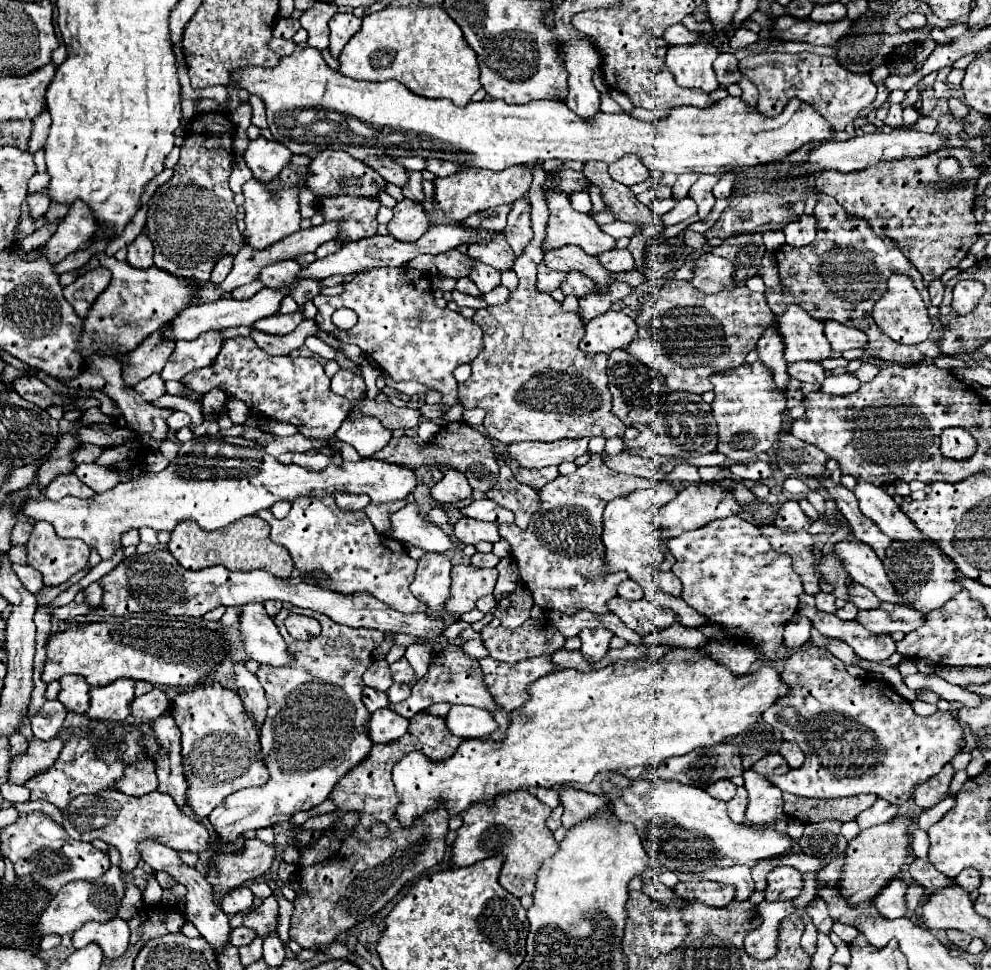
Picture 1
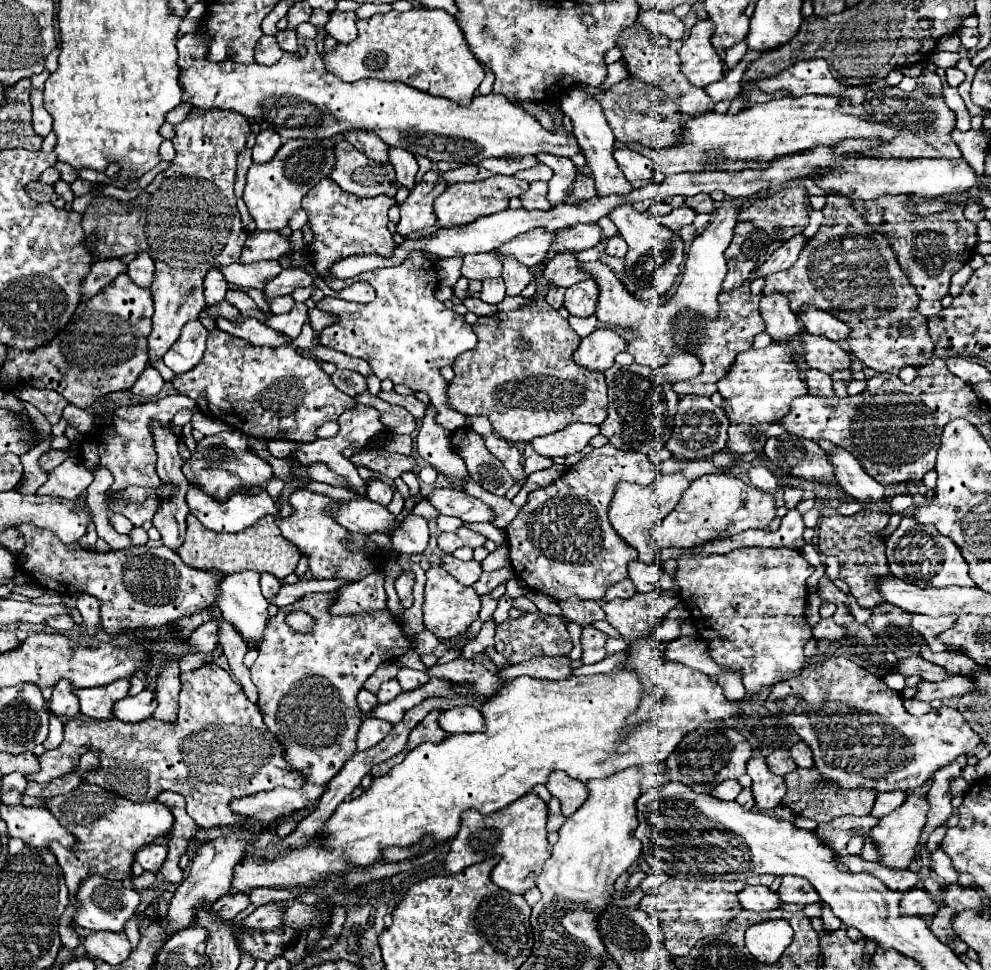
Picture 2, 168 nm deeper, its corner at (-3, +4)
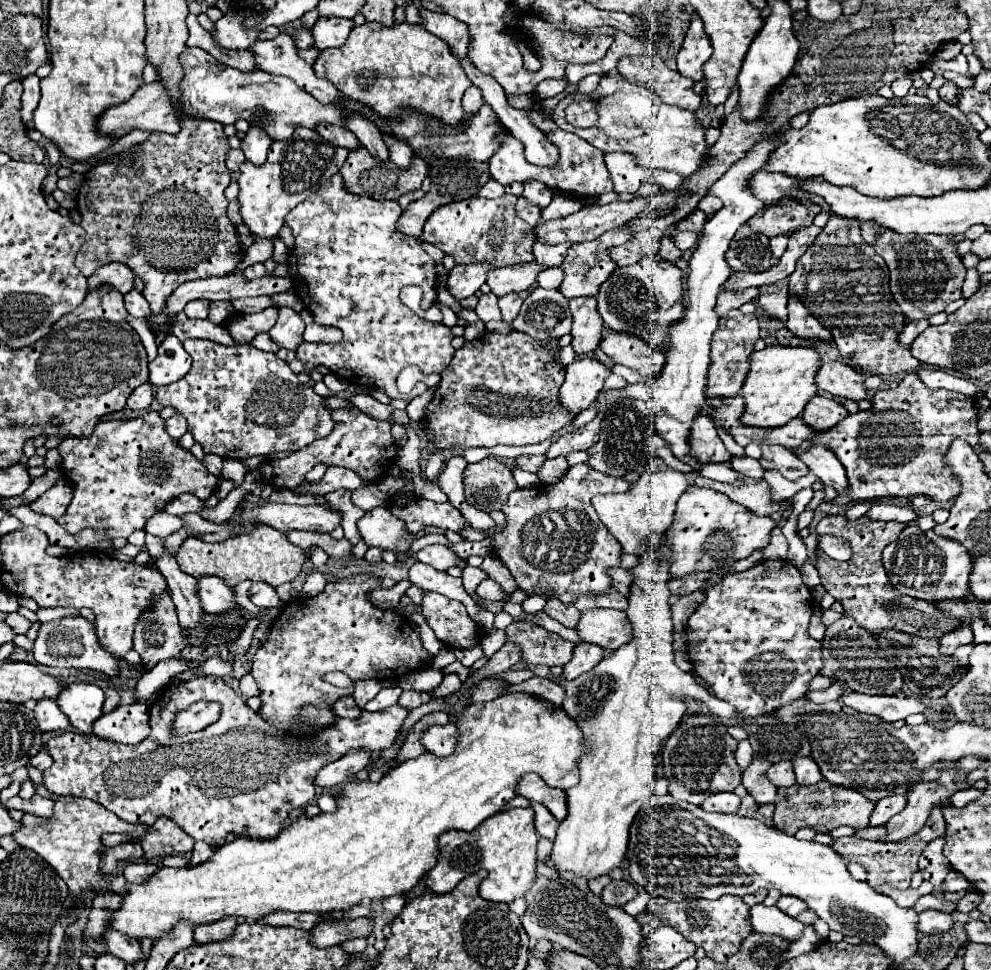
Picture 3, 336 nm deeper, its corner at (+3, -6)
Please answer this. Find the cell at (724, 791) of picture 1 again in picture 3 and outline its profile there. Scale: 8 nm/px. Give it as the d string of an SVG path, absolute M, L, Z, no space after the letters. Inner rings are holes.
M720 792L720 794L710 794L704 802L702 808L706 812L724 812L724 814L734 814L740 808L740 798L734 792Z

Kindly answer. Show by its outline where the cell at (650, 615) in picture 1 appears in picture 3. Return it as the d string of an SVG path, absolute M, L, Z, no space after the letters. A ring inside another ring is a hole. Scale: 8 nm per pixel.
M598 608L582 612L576 630L584 642L598 644L608 650L618 650L632 640L632 624L628 622L626 612L620 610Z

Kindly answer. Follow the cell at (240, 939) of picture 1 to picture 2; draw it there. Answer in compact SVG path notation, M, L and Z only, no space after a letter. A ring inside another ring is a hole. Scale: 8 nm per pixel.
M280 902L264 904L258 906L238 928L248 928L248 930L274 930L282 924L284 918L284 908Z

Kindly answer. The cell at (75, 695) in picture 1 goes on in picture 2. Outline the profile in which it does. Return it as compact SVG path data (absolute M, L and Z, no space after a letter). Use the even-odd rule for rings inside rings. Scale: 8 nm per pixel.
M60 680L54 686L52 698L48 702L48 710L56 716L66 716L66 718L74 718L74 716L80 714L78 698L74 696L74 688L68 680Z

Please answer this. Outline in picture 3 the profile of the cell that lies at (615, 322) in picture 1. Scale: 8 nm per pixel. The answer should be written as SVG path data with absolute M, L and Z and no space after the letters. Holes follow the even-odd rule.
M580 358L566 366L566 380L560 388L560 402L562 406L578 414L588 408L598 392L604 386L604 380L612 374L612 368L594 360L594 358Z

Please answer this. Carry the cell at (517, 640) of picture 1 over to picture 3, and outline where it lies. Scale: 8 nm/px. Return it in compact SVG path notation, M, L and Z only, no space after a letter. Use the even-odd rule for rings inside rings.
M528 620L512 622L506 628L506 642L520 646L522 664L526 666L564 666L574 650L572 642Z

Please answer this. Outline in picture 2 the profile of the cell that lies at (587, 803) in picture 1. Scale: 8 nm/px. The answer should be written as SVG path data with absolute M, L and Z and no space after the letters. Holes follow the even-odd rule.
M552 772L546 780L546 788L554 798L560 800L564 816L574 814L588 798L586 786L574 778L566 776L566 772Z

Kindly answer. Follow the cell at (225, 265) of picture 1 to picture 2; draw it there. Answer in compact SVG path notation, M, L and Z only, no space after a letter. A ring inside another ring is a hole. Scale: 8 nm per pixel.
M212 268L206 278L204 278L204 300L206 300L206 306L214 306L218 302L224 300L224 294L228 290L228 284L226 280L222 280L222 274L218 272L218 268Z

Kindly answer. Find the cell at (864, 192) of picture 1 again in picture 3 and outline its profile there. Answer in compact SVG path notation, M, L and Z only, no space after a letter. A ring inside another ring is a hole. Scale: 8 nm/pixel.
M860 222L860 230L864 242L874 246L876 254L884 258L890 270L890 290L894 294L894 300L904 310L906 320L930 318L962 296L966 268L956 252L958 244L954 242L954 236L928 234L910 242L906 240L906 236L896 234L894 230L876 226L876 222Z

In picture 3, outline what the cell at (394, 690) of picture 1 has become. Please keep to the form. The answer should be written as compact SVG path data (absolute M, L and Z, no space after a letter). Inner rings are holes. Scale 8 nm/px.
M386 686L386 688L382 688L382 690L376 694L376 698L374 698L374 700L370 700L370 702L364 706L364 710L374 712L374 710L388 708L388 706L392 706L392 704L396 704L396 702L398 702L400 694L402 694L402 688L400 688L400 686Z

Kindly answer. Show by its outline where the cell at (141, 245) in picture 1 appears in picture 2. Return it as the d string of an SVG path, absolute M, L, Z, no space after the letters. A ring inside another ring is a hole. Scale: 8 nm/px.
M140 252L136 256L136 260L132 260L128 264L128 276L132 278L132 282L140 288L150 288L152 278L154 278L154 262L148 254Z

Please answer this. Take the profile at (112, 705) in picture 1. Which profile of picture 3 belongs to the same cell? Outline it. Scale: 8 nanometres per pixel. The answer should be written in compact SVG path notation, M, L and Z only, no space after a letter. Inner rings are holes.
M78 682L64 688L56 702L78 732L92 734L92 724L102 716L104 690L96 684Z

